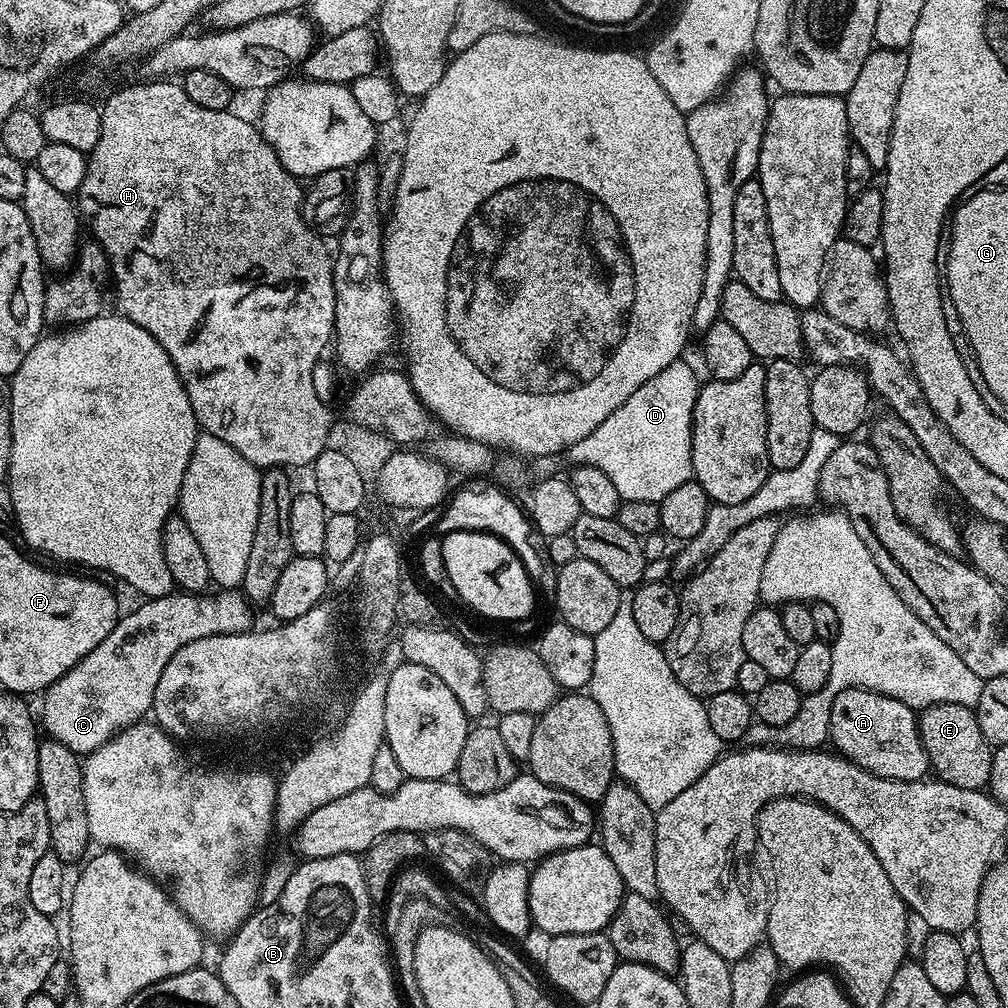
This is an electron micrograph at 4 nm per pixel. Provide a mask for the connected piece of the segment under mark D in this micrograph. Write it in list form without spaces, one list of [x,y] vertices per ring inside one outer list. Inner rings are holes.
[[[677,358],[662,374],[654,374],[650,382],[638,386],[598,430],[586,434],[570,449],[570,456],[577,465],[602,470],[614,482],[621,501],[659,504],[670,490],[693,479],[692,415],[701,387],[702,380],[696,377],[695,370],[684,358]]]

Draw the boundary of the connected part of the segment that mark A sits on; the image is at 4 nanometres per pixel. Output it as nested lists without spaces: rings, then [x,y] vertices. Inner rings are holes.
[[[847,688],[835,693],[830,700],[830,744],[839,755],[862,766],[870,774],[887,780],[922,780],[929,775],[930,765],[924,743],[920,737],[920,722],[917,709],[906,706],[894,698],[865,688]]]

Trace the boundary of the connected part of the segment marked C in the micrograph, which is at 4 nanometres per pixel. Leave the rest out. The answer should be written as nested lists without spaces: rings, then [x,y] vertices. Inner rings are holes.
[[[176,590],[170,596],[145,599],[133,612],[125,611],[117,619],[114,630],[110,630],[78,666],[66,670],[58,682],[44,689],[44,709],[38,712],[43,731],[45,728],[51,739],[62,742],[62,746],[83,758],[123,728],[147,717],[166,662],[170,662],[186,642],[203,636],[247,632],[253,627],[254,608],[242,591],[216,590],[213,593],[208,596]]]

